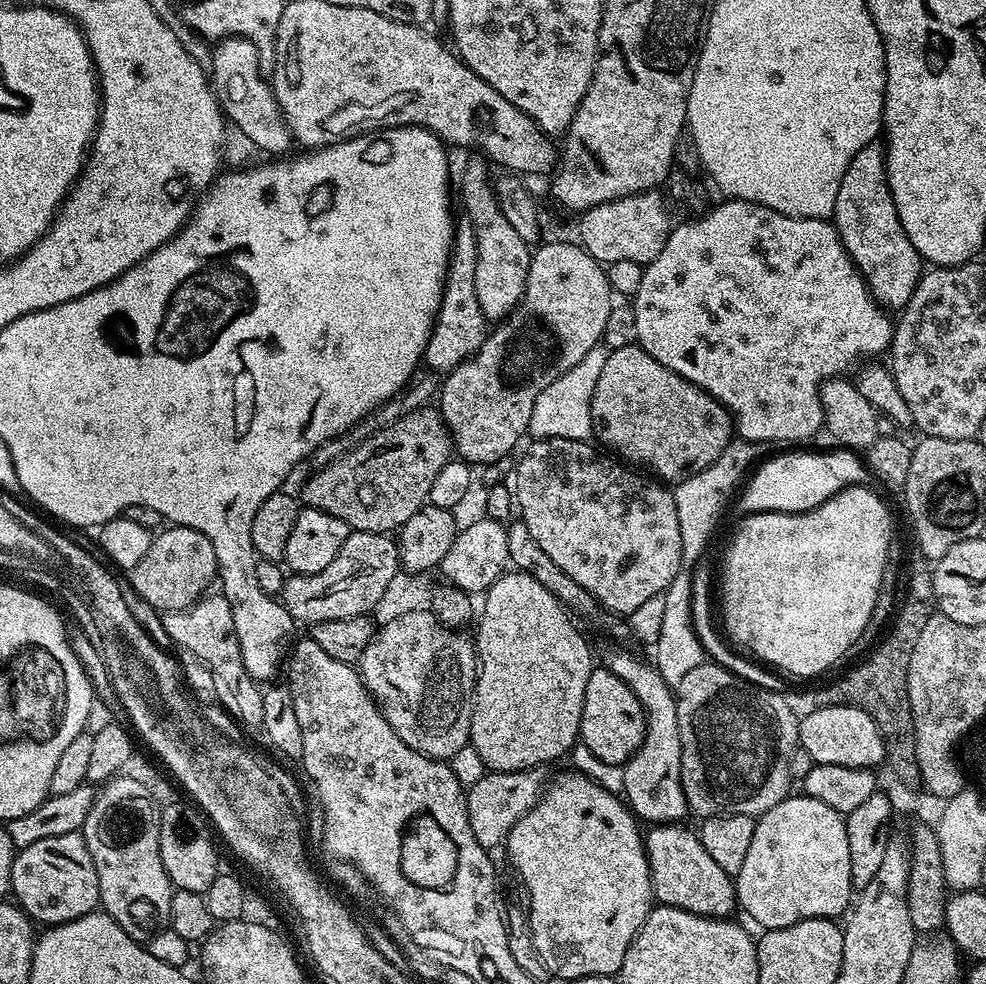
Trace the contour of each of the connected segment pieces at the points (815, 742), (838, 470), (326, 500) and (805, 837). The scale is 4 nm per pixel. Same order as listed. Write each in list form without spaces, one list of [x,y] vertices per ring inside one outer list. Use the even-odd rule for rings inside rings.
[[[849,704],[833,708],[815,708],[799,717],[799,747],[810,754],[813,764],[854,766],[855,768],[875,769],[885,757],[884,739],[870,714]]]
[[[834,448],[827,454],[796,452],[765,459],[747,479],[736,502],[741,513],[753,512],[807,512],[844,488],[866,486],[872,475],[867,463],[855,451]]]
[[[380,436],[380,444],[372,444],[372,452],[368,452],[367,442],[361,439],[356,448],[348,448],[335,460],[317,467],[317,472],[298,491],[301,505],[334,514],[334,518],[342,518],[342,522],[346,522],[348,529],[354,532],[395,533],[428,504],[430,486],[434,486],[438,470],[453,459],[454,449],[451,440],[446,444],[427,444],[424,448],[426,462],[421,471],[416,471],[392,464],[392,456],[400,454],[397,446],[384,444],[384,440],[384,436]],[[376,448],[380,448],[380,452],[376,452]]]
[[[789,794],[773,808],[765,810],[756,820],[754,839],[742,870],[735,873],[736,898],[739,907],[761,929],[781,928],[806,918],[840,918],[853,903],[854,887],[851,882],[850,842],[846,842],[845,817],[826,802],[803,794]]]

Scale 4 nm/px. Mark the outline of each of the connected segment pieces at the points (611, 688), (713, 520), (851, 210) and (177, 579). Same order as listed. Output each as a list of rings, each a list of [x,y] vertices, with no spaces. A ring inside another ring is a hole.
[[[593,667],[590,682],[586,682],[586,698],[582,702],[579,743],[584,743],[602,763],[623,766],[640,749],[644,740],[644,722],[644,708],[638,698],[634,698],[634,690],[630,690],[630,686],[610,669]]]
[[[741,440],[740,448],[732,448],[728,444],[706,470],[694,474],[690,478],[679,481],[675,485],[672,497],[678,510],[678,530],[682,530],[682,554],[684,564],[690,566],[704,552],[716,523],[720,520],[720,511],[724,508],[728,496],[735,497],[738,489],[745,483],[750,469],[761,459],[761,445],[751,440]]]
[[[876,142],[867,144],[854,154],[842,178],[842,186],[838,186],[838,198],[834,202],[831,219],[842,246],[848,251],[852,263],[859,268],[877,304],[885,310],[902,310],[921,278],[922,261],[910,238],[906,238],[906,230],[902,230],[894,198],[888,189],[888,175],[884,169],[886,152],[878,145]]]
[[[168,526],[157,531],[150,542],[150,550],[138,561],[138,566],[130,570],[132,576],[132,588],[152,608],[157,608],[157,613],[177,612],[195,604],[201,596],[205,595],[213,587],[217,579],[216,558],[211,539],[206,538],[204,532],[199,532],[187,526]]]

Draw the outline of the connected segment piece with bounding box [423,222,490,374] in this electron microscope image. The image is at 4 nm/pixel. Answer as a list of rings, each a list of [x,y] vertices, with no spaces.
[[[457,223],[452,238],[452,254],[448,257],[448,277],[444,280],[444,297],[424,351],[423,363],[436,374],[453,372],[463,360],[469,360],[482,346],[490,331],[489,321],[478,306],[478,290],[474,290],[476,235],[471,223]]]

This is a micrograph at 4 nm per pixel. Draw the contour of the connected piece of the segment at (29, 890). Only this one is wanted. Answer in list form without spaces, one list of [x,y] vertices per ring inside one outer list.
[[[80,832],[57,834],[55,838],[41,838],[39,842],[30,842],[30,846],[19,849],[12,858],[10,892],[13,897],[16,895],[15,903],[25,915],[37,925],[40,923],[40,926],[65,924],[97,911],[100,902],[98,870],[94,870],[94,858],[90,858],[90,850],[86,846],[83,835]]]

